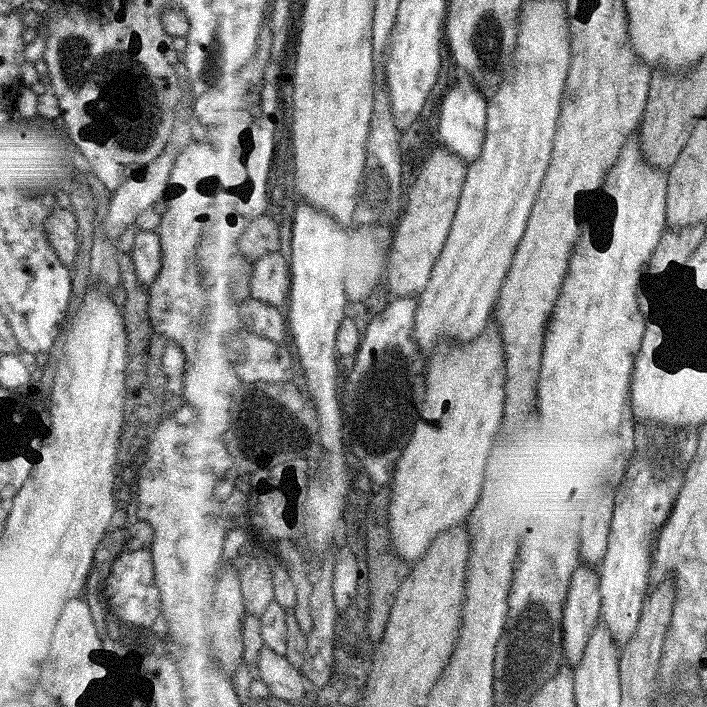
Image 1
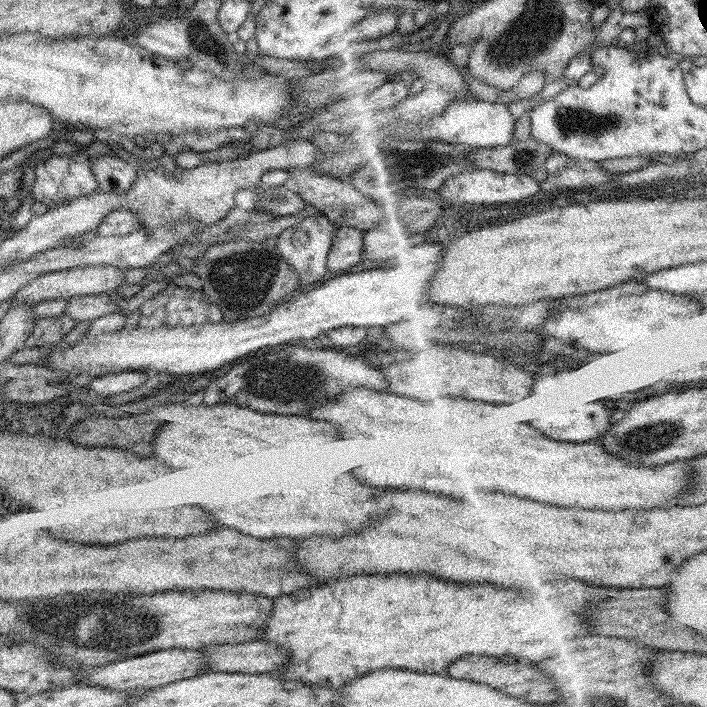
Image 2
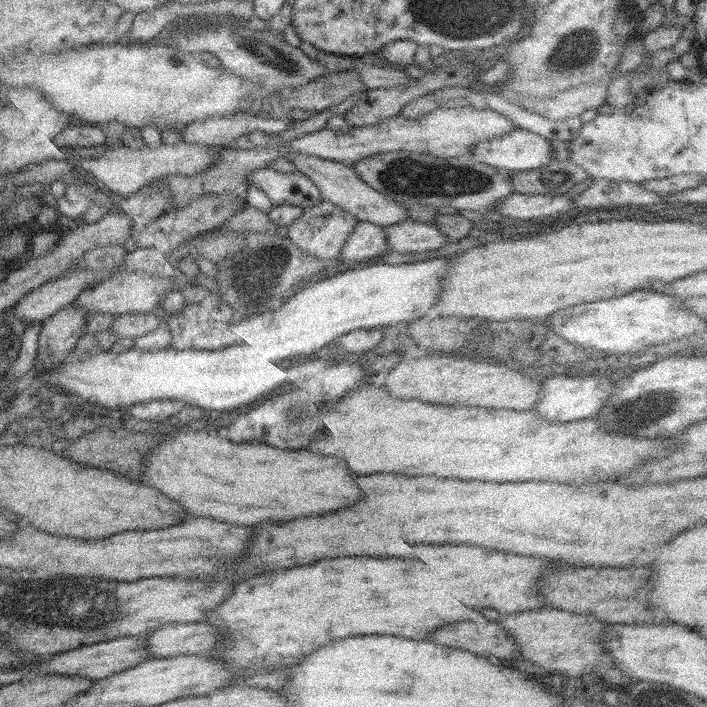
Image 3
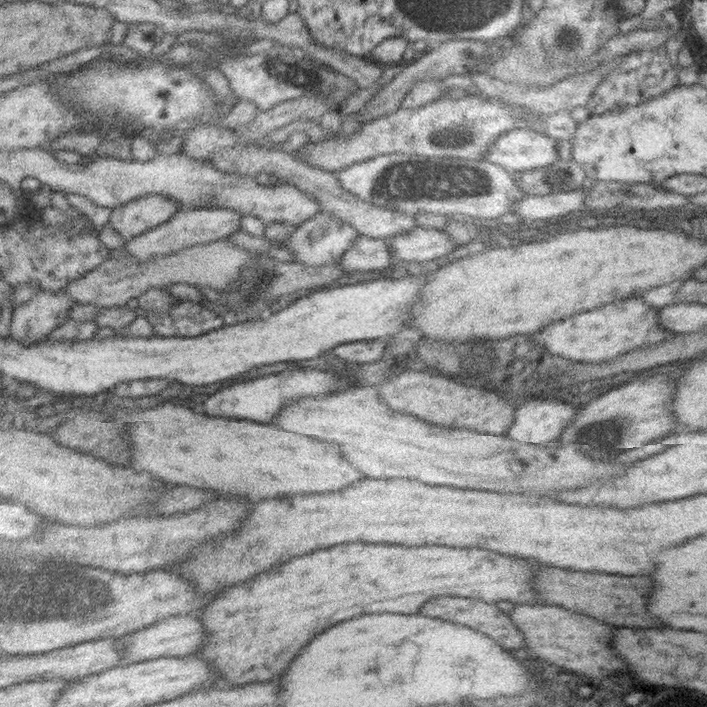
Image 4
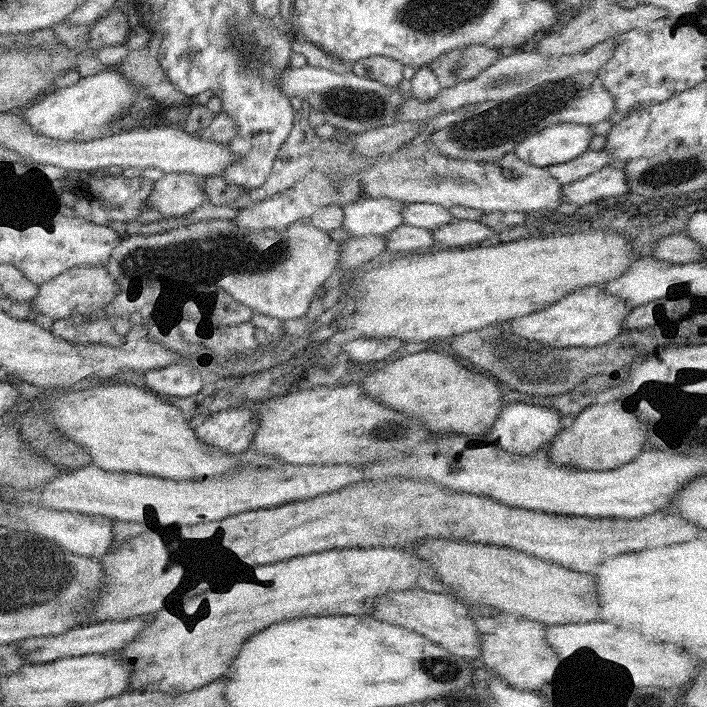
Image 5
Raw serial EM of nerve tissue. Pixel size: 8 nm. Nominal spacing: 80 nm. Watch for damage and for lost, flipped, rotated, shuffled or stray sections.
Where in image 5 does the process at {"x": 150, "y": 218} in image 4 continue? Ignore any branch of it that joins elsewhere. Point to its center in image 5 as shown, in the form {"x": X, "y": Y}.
{"x": 175, "y": 195}

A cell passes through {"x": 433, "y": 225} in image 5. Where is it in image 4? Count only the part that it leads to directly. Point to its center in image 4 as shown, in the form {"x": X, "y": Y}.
{"x": 377, "y": 223}

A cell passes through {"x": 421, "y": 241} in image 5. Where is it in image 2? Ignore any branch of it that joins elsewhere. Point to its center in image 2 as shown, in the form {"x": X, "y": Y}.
{"x": 346, "y": 249}

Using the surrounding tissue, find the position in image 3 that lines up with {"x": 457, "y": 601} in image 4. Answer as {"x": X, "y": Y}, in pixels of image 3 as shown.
{"x": 452, "y": 626}

